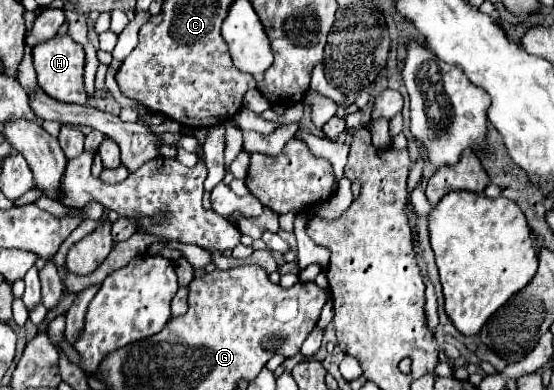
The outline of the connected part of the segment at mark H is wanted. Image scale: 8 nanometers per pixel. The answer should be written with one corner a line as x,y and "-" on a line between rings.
54,36
52,40
34,46
34,68
38,74
38,86
54,100
60,102
76,102
84,104
88,100
88,94
82,84
84,76
84,52
78,42
74,42
70,36

